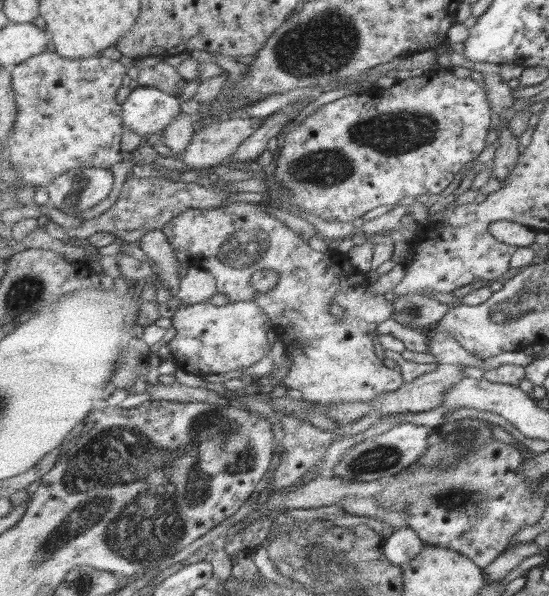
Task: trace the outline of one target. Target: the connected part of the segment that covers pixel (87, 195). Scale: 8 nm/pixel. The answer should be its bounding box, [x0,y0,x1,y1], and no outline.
[46,167,113,216]

